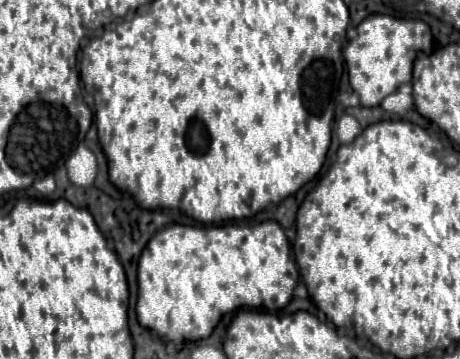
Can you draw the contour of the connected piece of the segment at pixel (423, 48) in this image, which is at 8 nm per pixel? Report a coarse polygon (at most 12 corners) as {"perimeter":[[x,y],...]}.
{"perimeter":[[370,14],[342,48],[352,90],[378,106],[410,82],[430,26]]}

